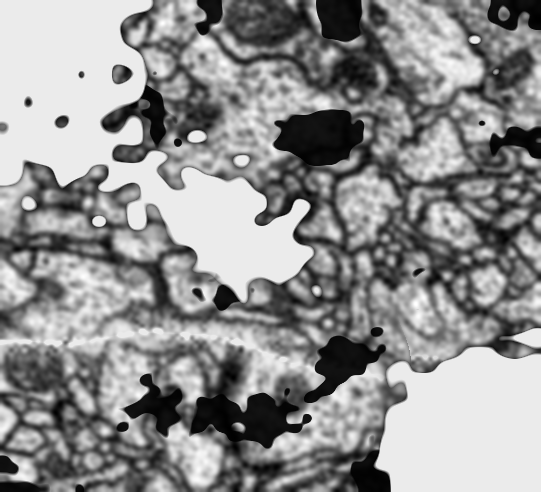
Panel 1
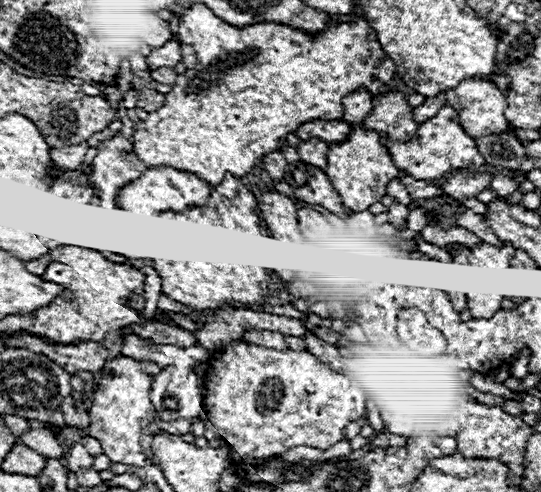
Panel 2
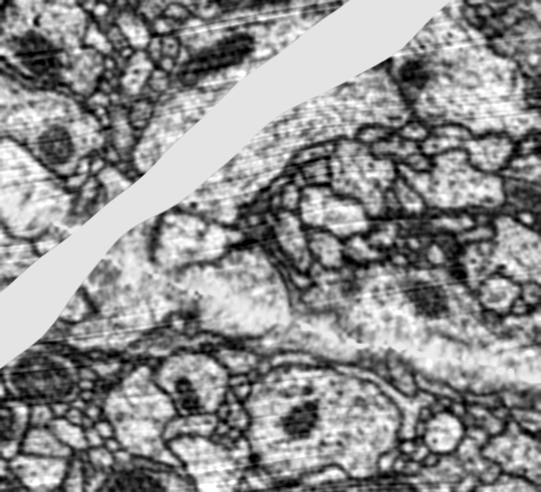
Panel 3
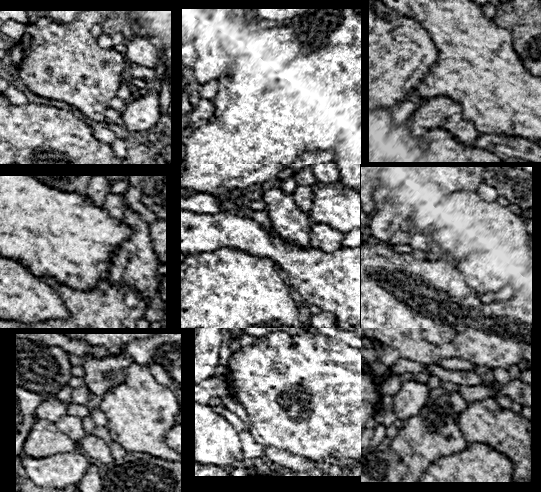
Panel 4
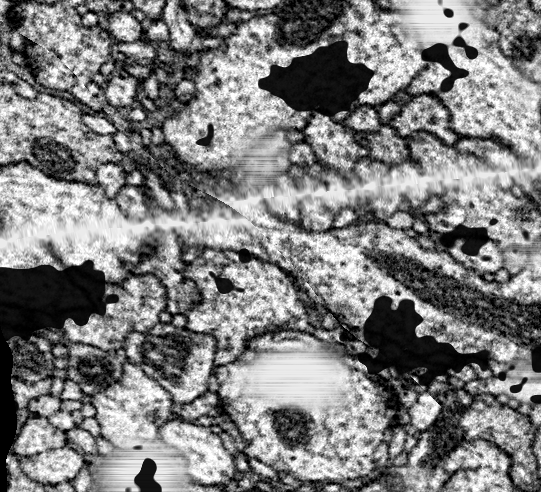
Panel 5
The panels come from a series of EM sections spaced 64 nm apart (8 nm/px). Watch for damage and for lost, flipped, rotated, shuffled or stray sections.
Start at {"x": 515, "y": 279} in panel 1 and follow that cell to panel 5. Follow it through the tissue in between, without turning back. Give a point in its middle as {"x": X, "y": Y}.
{"x": 515, "y": 260}

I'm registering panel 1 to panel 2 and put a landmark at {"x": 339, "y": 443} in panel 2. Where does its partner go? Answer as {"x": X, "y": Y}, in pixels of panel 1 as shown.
{"x": 362, "y": 449}

